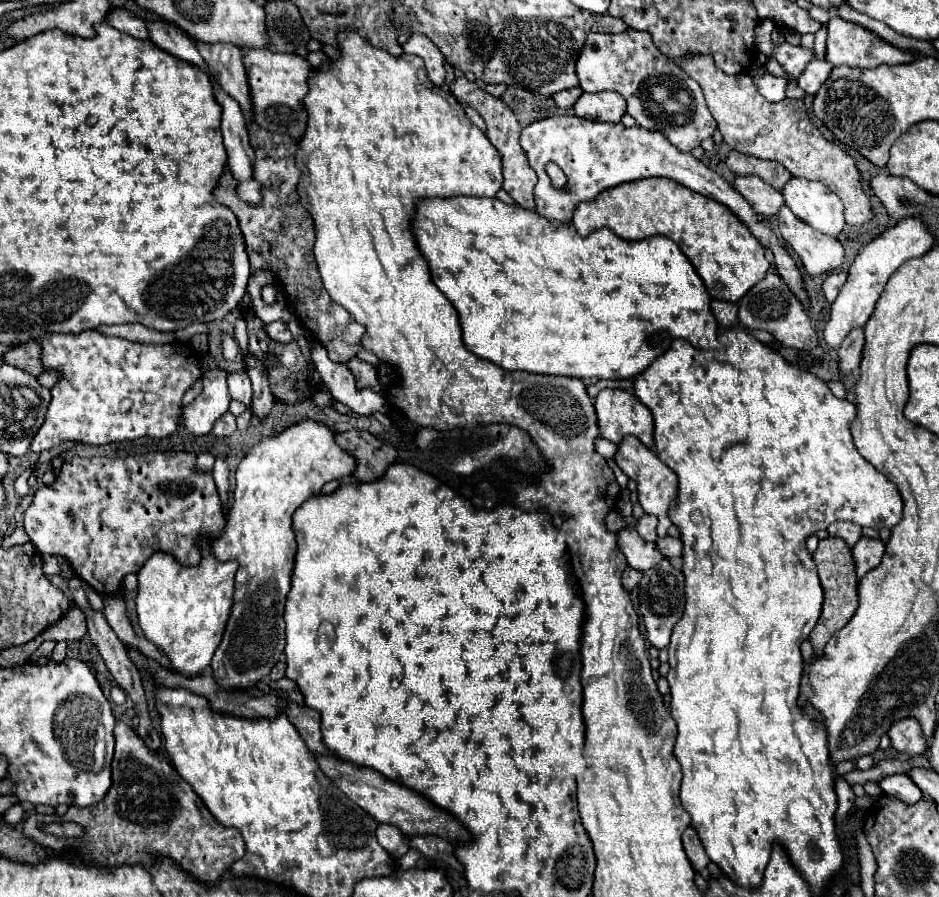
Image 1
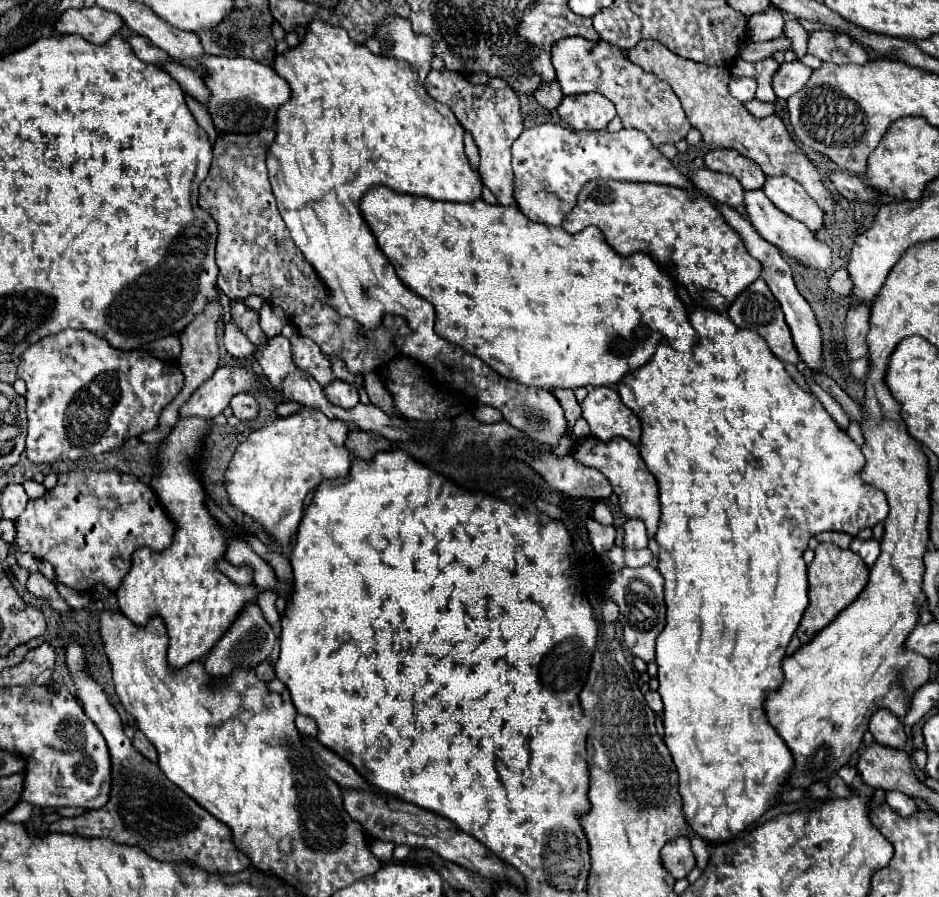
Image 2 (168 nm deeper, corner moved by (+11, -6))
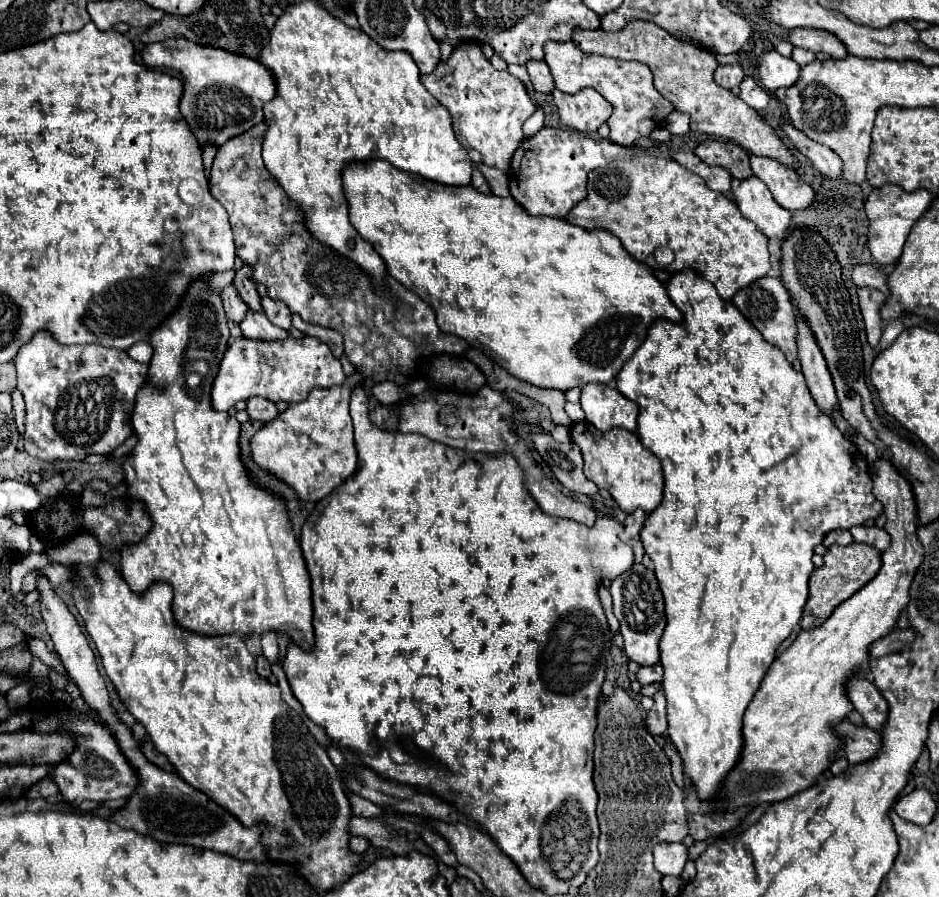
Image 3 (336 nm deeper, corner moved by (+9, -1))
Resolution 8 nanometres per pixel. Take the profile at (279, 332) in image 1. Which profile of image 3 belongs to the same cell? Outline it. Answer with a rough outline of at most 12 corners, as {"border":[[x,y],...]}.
{"border":[[268,295],[262,299],[266,317],[290,329],[292,313],[282,301],[272,301]]}

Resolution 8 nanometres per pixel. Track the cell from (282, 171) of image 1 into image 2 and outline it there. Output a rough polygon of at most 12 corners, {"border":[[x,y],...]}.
{"border":[[274,130],[218,134],[200,208],[218,286],[258,294],[350,372],[382,372],[410,334],[362,334],[294,246],[264,162]]}

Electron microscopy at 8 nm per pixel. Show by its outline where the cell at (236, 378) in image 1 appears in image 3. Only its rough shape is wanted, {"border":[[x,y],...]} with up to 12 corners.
{"border":[[250,397],[250,419],[268,423],[278,415],[276,405],[264,397]]}

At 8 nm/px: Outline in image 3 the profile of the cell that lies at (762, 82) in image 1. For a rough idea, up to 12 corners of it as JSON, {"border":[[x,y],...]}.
{"border":[[718,65],[714,81],[734,89],[744,79],[740,65]]}

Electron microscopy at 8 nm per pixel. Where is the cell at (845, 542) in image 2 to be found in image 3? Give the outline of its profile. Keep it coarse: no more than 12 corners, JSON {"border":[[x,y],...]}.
{"border":[[830,531],[824,537],[824,545],[852,543],[850,531]]}

